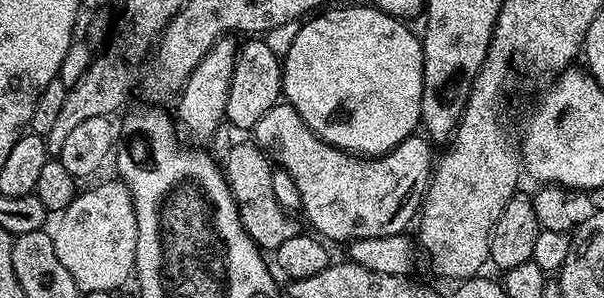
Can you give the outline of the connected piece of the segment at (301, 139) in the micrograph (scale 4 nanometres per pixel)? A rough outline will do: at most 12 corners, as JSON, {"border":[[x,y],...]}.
{"border":[[272,105],[253,143],[292,174],[327,241],[405,233],[432,175],[415,134],[367,158]]}

